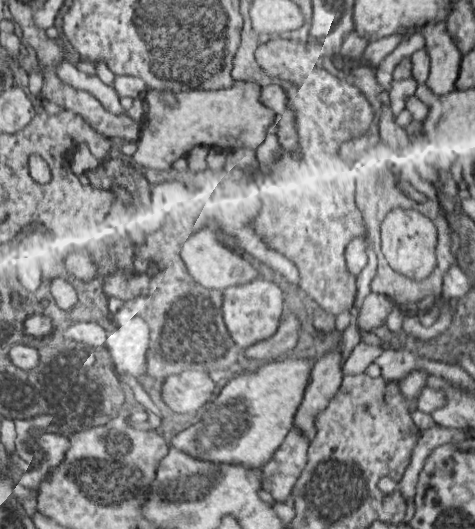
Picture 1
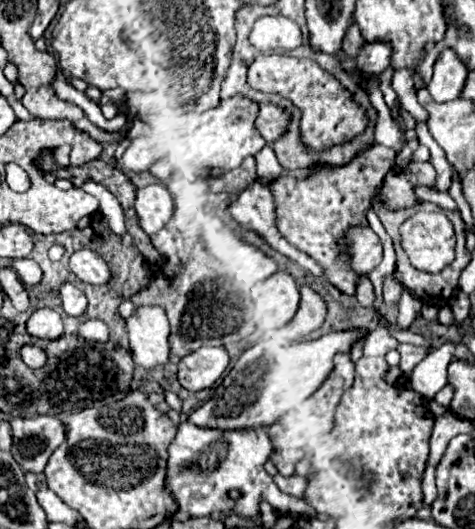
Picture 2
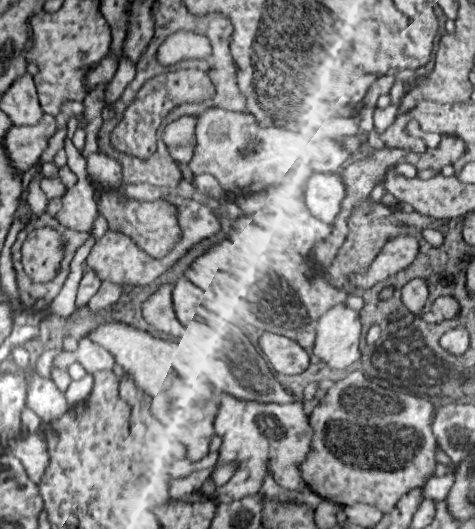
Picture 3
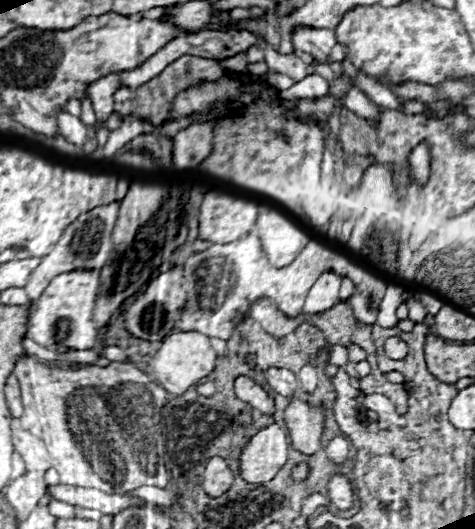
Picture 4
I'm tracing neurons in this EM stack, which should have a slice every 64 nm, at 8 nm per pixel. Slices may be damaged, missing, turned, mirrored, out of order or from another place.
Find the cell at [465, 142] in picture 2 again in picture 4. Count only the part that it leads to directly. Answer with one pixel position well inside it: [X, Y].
[317, 43]

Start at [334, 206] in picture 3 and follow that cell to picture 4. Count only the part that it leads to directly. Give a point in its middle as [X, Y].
[323, 295]

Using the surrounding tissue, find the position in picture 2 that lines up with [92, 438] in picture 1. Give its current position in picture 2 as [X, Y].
[103, 420]

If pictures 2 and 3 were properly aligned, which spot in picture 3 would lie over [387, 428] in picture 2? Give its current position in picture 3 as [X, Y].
[82, 448]

